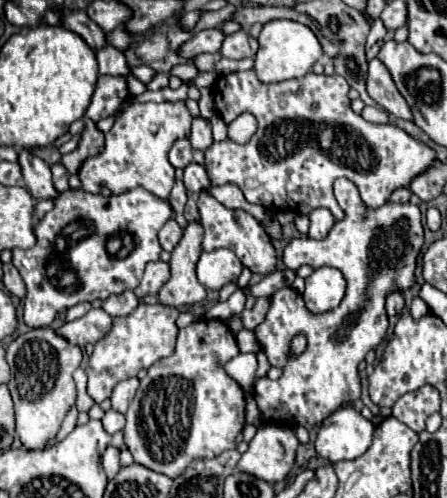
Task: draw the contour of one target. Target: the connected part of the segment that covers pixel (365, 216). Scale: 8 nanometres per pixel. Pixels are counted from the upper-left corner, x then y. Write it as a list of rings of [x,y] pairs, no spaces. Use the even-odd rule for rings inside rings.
[[[348,179],[334,181],[334,195],[336,195],[340,207],[344,209],[346,217],[342,221],[336,221],[334,227],[330,229],[328,237],[324,237],[320,241],[310,239],[310,237],[300,237],[300,239],[290,241],[284,249],[284,263],[288,269],[298,269],[300,265],[310,265],[312,269],[318,269],[324,265],[336,267],[344,273],[347,282],[346,293],[340,307],[326,311],[322,315],[306,313],[306,305],[304,305],[302,295],[294,291],[292,287],[284,287],[282,291],[276,291],[272,295],[266,319],[262,325],[256,327],[254,333],[256,333],[256,339],[260,341],[266,357],[268,357],[270,365],[280,367],[284,373],[276,381],[256,379],[256,383],[254,383],[254,399],[256,399],[256,405],[260,409],[264,423],[282,425],[282,427],[290,427],[290,429],[304,427],[304,429],[312,431],[316,425],[322,423],[322,419],[326,419],[326,415],[334,413],[340,407],[346,407],[346,405],[358,401],[360,391],[362,391],[358,363],[366,357],[366,353],[370,349],[374,349],[384,339],[384,335],[388,331],[388,315],[384,309],[384,297],[386,297],[386,293],[398,289],[394,283],[396,281],[396,267],[398,267],[398,281],[404,281],[404,289],[412,287],[412,283],[414,283],[416,255],[420,253],[420,247],[424,243],[420,209],[412,203],[406,203],[406,205],[386,203],[376,211],[364,211],[358,189]],[[300,331],[306,335],[308,347],[300,357],[288,359],[290,341]]]

